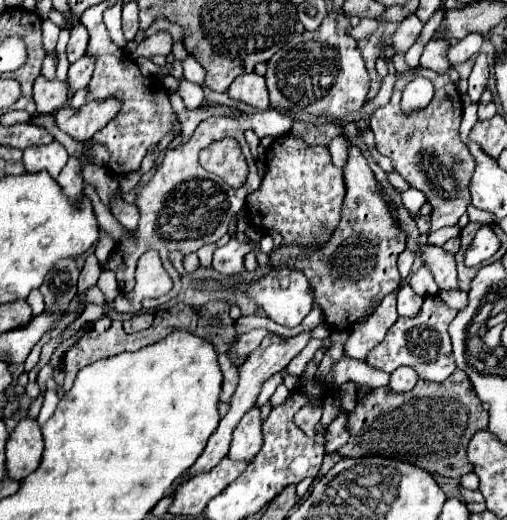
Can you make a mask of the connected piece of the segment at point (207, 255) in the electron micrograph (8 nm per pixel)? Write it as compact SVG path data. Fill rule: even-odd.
M206 244L197 252L197 256L202 266L212 266L213 252L216 249L215 244Z

